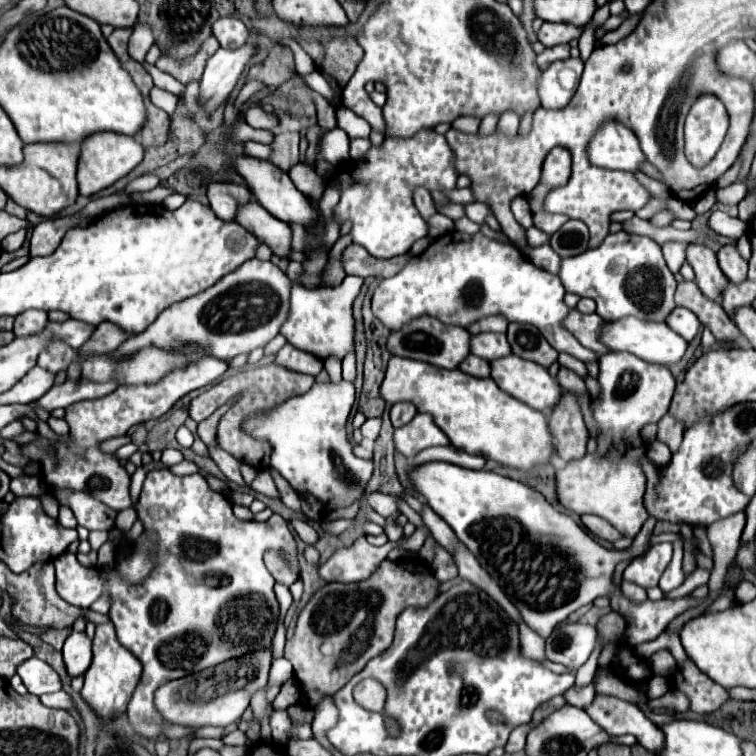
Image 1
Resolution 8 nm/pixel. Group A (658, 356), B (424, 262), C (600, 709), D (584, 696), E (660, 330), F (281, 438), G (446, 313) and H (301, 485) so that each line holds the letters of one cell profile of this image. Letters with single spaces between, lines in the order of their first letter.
A E
B G
C
D
F H

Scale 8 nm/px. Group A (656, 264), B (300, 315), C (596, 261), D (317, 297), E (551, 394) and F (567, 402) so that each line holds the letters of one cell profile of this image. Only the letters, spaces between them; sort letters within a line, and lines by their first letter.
A C
B D
E
F

